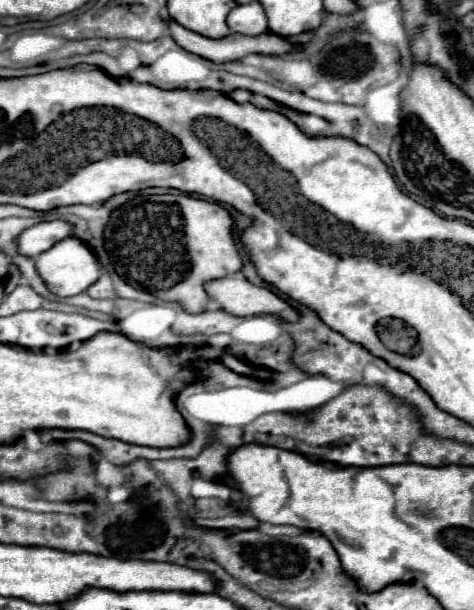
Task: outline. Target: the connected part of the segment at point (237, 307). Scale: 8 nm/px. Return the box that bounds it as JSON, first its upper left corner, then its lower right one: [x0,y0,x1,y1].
[206,273,300,323]

